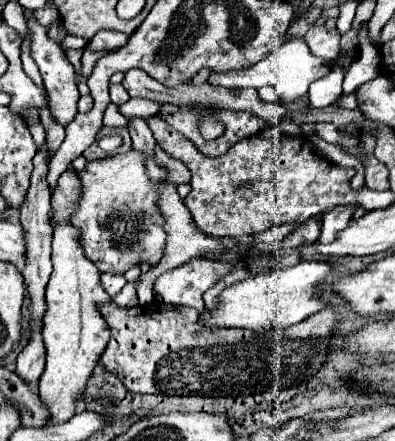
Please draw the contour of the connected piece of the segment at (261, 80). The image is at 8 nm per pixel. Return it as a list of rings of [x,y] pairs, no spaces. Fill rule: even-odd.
[[[291,36],[287,38],[277,50],[267,52],[259,64],[247,68],[247,70],[235,70],[235,72],[223,72],[223,74],[211,74],[207,78],[209,84],[215,86],[227,86],[227,88],[261,88],[261,86],[273,86],[281,98],[283,104],[295,102],[307,94],[307,88],[311,82],[317,78],[327,76],[331,70],[329,62],[323,58],[315,58],[311,50],[307,50],[307,42],[301,36]]]

